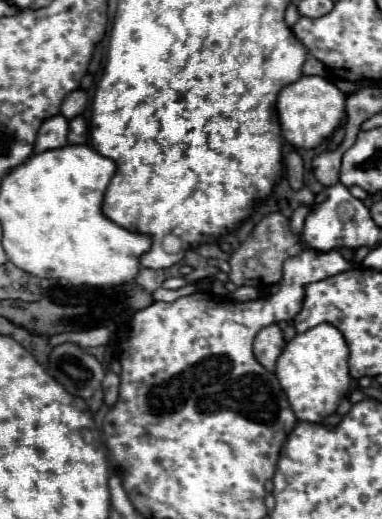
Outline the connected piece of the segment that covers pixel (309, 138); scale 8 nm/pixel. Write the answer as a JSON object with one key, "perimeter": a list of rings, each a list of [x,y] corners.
{"perimeter":[[[302,76],[294,84],[286,86],[276,102],[282,138],[294,150],[318,148],[336,130],[340,118],[344,116],[344,98],[344,92],[322,76]]]}

